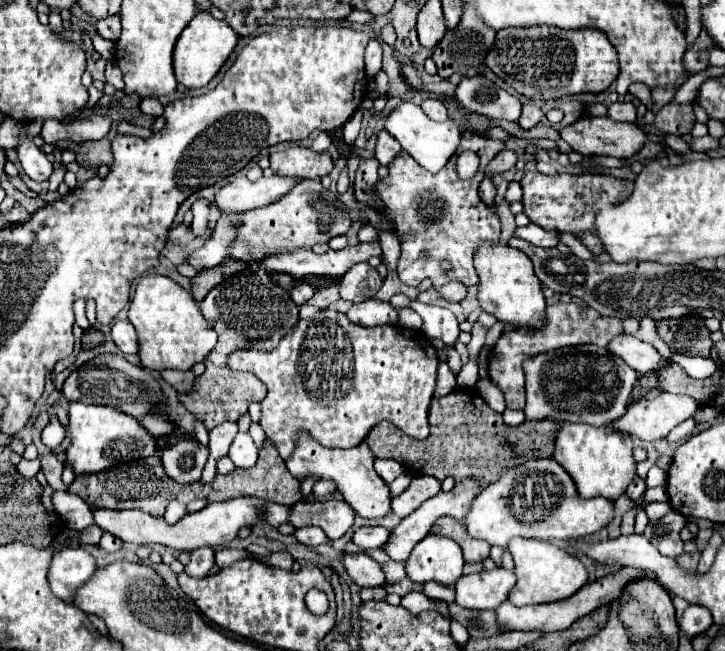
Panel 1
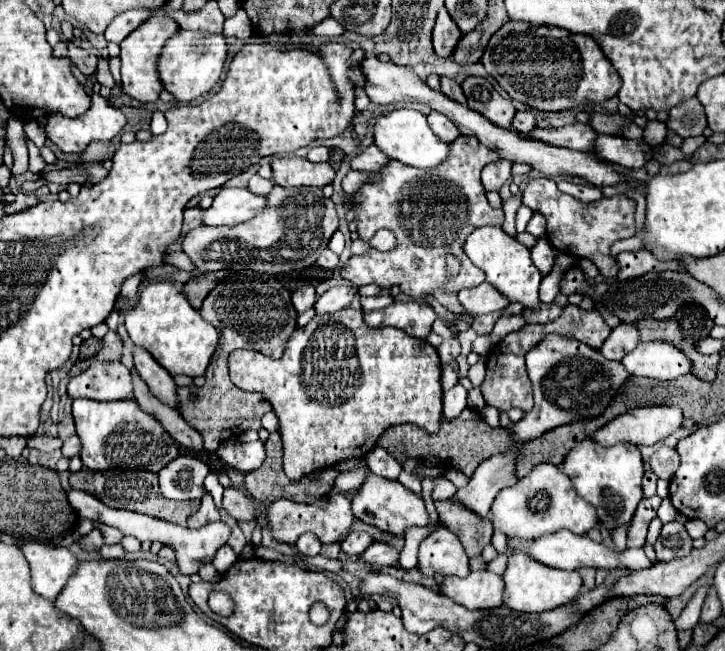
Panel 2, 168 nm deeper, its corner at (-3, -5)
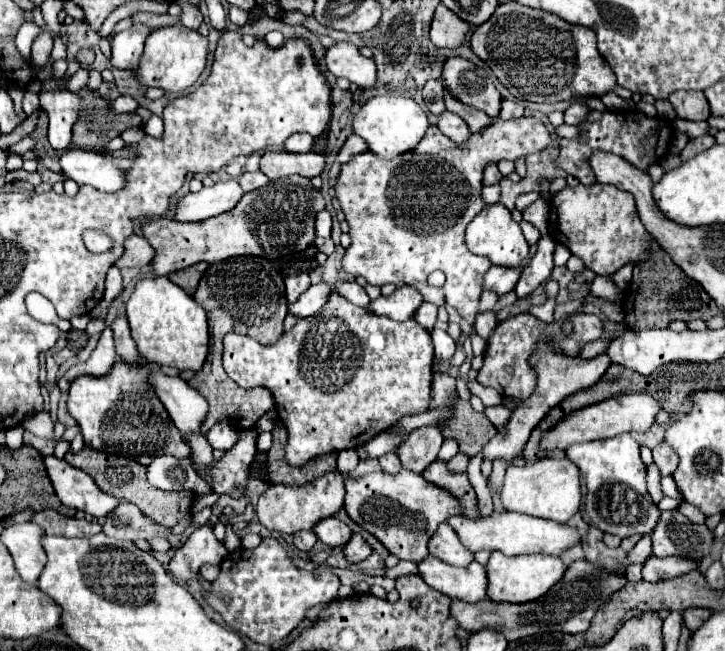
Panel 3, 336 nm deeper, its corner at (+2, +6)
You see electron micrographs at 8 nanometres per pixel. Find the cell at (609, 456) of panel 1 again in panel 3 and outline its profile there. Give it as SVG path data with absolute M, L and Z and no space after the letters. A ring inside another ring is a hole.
M619 434L607 440L571 444L565 450L567 458L575 462L585 480L585 500L583 500L583 520L589 526L599 528L601 532L615 534L619 538L627 536L645 536L653 532L659 522L659 508L651 500L645 486L645 470L647 466L641 462L639 444L631 434Z

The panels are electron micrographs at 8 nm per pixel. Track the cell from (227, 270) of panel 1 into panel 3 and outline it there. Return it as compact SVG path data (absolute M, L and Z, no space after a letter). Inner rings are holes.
M199 262L199 264L195 264L195 266L187 268L187 270L171 272L169 278L171 278L177 286L181 286L189 296L193 296L193 294L195 294L195 288L197 288L197 284L199 284L203 272L205 272L205 268L207 268L207 262Z

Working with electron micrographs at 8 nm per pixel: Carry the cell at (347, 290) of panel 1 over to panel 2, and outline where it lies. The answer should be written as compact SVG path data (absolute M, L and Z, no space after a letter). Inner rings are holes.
M342 285L342 287L332 287L330 291L326 291L314 305L316 313L322 315L322 313L334 313L334 311L340 311L344 307L350 307L350 303L354 301L354 297L358 297L358 287L348 287L348 285Z

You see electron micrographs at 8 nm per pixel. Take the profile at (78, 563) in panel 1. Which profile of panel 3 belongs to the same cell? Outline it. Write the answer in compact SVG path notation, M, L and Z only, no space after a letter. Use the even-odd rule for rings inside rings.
M35 522L7 526L1 534L1 542L13 556L19 576L29 584L39 580L39 574L47 562L47 554L41 546L43 536L45 532Z

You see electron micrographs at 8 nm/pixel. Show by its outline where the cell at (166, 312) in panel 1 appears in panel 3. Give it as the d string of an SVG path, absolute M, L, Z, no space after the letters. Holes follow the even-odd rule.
M167 276L165 278L141 278L135 284L135 290L131 292L127 300L127 318L129 318L129 328L133 334L133 340L137 342L141 358L145 358L151 364L173 366L177 370L193 370L193 372L201 370L209 352L207 314L199 304L195 304L195 300L187 292L183 292Z

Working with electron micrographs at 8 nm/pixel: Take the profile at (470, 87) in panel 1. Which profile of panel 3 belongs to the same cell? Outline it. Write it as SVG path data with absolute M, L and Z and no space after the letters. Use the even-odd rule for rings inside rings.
M451 58L443 64L443 86L453 92L459 102L483 110L491 118L497 118L501 110L501 94L481 66L465 58Z

